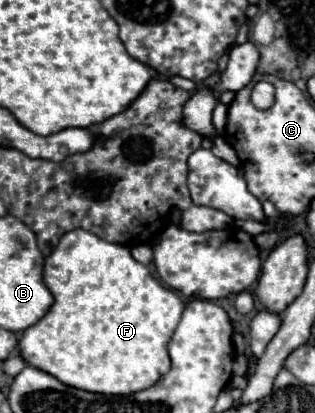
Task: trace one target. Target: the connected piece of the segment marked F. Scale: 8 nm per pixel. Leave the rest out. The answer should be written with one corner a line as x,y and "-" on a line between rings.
86,230
66,232
44,262
44,284
54,294
54,304
44,318
24,330
24,336
18,342
20,356
26,364
50,372
50,376
72,388
114,396
150,388
170,370
168,342
182,318
184,302
176,292
164,288
144,264
136,262
130,248
110,244

